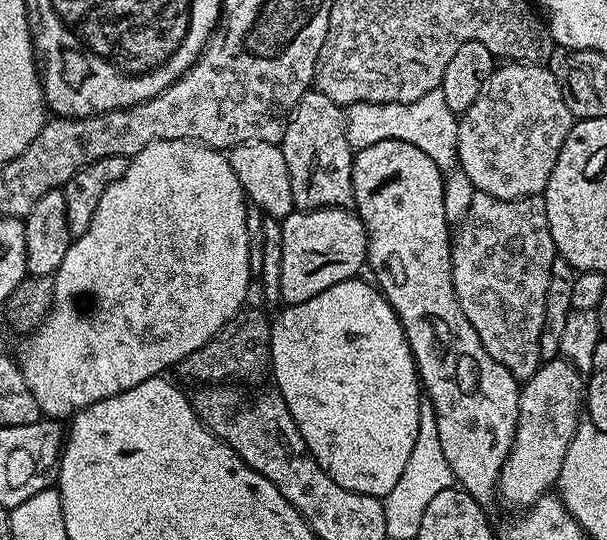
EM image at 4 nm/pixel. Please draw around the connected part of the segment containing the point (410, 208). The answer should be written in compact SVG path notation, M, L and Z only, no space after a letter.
M379 140L379 144L371 144L371 148L363 148L353 155L353 206L369 237L368 269L373 269L376 285L397 313L407 336L424 397L437 413L439 445L443 448L443 456L447 456L447 464L451 464L456 485L485 504L492 494L494 497L497 479L513 447L521 386L519 379L511 376L499 360L491 360L475 328L471 328L471 320L467 320L463 308L459 308L451 264L451 227L443 212L444 191L442 170L431 156L415 148L415 144Z

